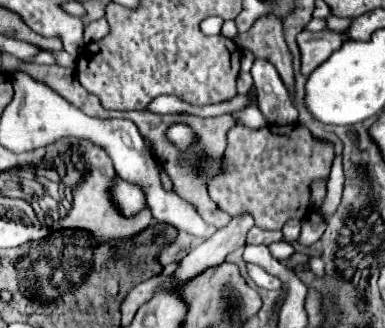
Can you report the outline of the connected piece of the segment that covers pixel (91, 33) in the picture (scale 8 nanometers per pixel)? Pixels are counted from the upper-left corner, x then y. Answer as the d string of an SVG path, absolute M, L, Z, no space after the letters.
M104 18L92 22L92 24L88 24L88 26L84 28L84 40L86 40L86 42L100 40L100 38L104 38L106 34L108 34L108 22L104 22Z

